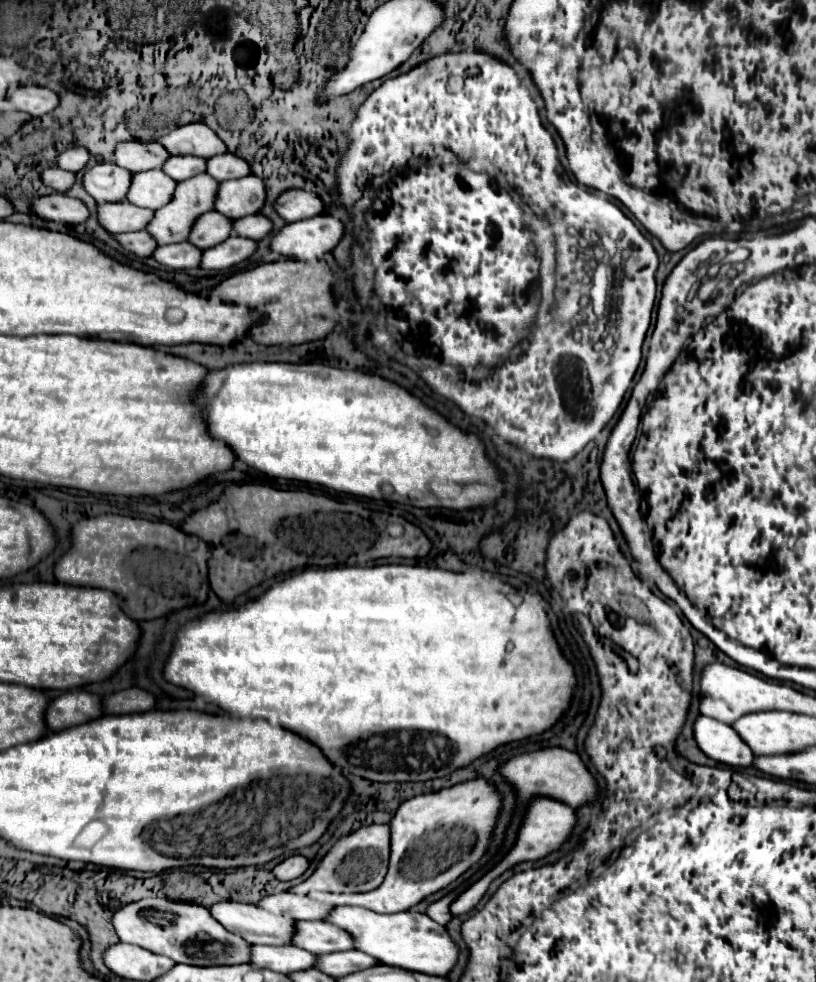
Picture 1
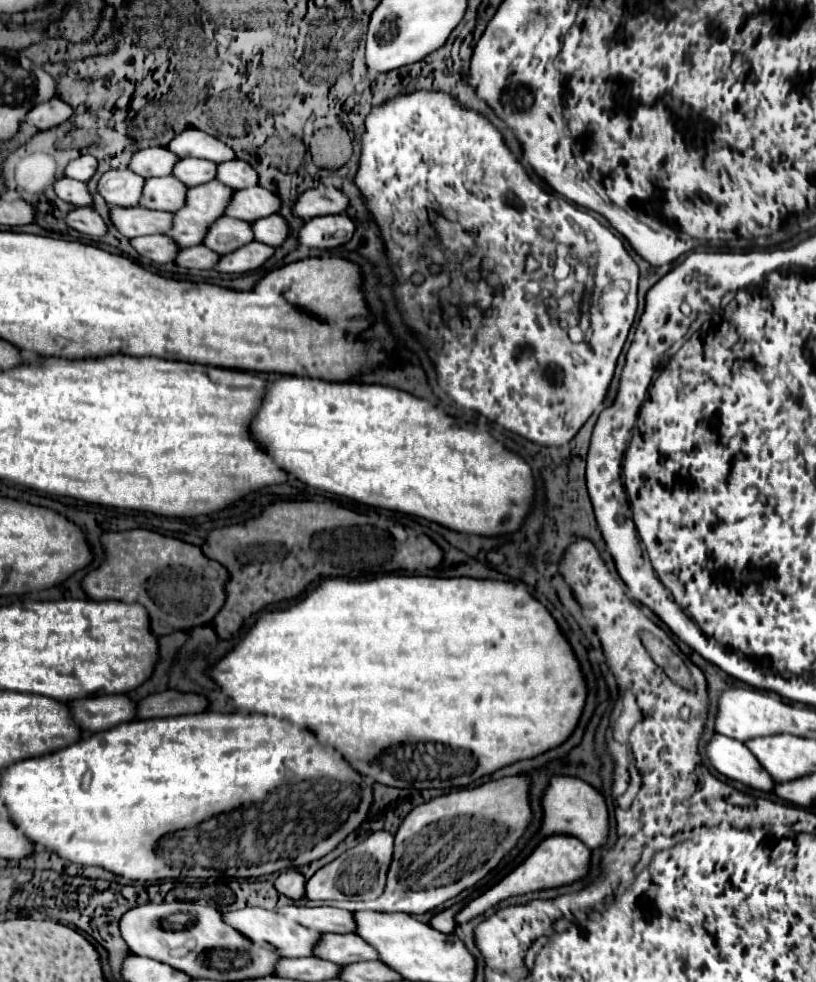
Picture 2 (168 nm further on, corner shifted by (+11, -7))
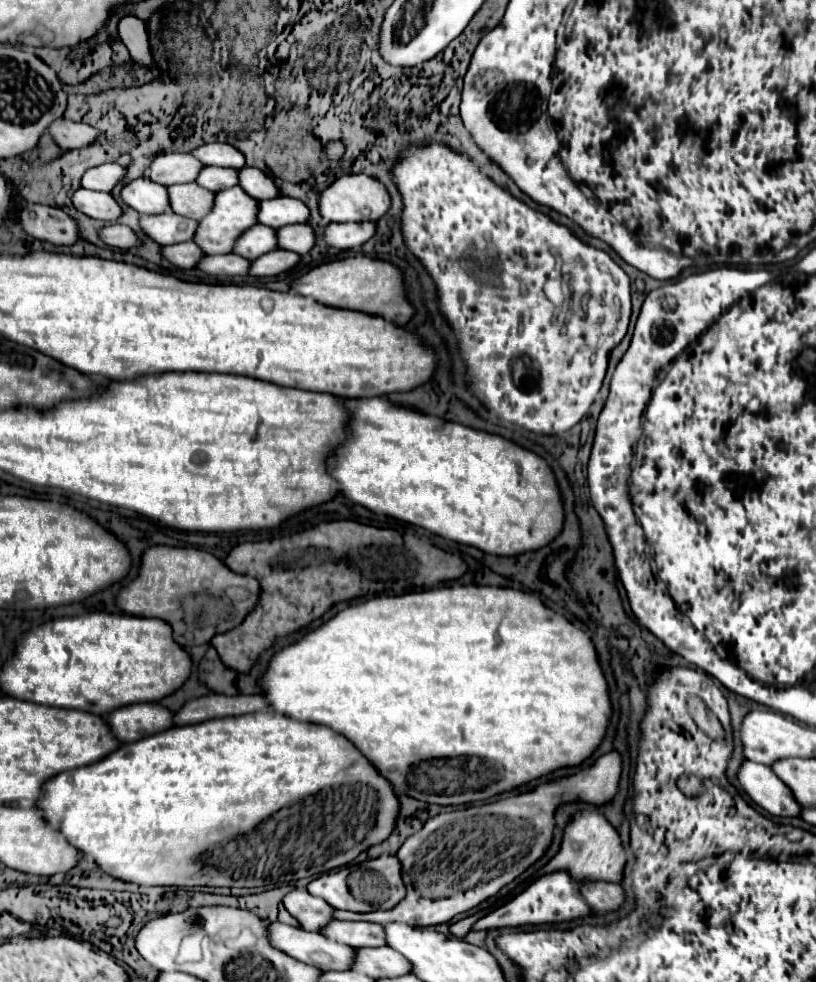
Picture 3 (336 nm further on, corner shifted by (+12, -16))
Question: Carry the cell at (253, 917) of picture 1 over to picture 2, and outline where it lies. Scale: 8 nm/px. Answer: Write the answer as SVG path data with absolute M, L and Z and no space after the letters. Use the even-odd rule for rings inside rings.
M259 907L227 911L221 917L225 919L225 923L229 923L229 927L233 927L235 931L241 931L241 935L247 935L249 941L253 941L261 947L269 947L269 949L277 951L277 955L281 955L281 957L309 957L309 955L313 955L311 953L313 943L319 937L317 931L307 929L295 921L289 921L289 919L277 915L275 911L267 911L267 909L259 909Z

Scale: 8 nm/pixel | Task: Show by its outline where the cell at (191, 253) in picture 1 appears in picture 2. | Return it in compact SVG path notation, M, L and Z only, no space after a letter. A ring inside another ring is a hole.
M195 245L195 247L181 249L177 253L177 257L173 259L173 263L177 267L185 267L185 269L213 269L217 259L219 259L219 255L213 253L211 249L207 249L205 245Z

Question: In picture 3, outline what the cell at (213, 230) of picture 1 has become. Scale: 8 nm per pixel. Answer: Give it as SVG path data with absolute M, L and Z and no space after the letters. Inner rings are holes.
M256 224L252 228L248 228L236 242L234 252L248 258L248 260L256 260L258 256L264 256L272 250L276 250L276 230Z

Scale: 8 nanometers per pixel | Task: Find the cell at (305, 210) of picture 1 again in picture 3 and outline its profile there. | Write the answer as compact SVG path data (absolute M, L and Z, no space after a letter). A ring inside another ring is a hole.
M344 174L334 180L320 196L320 214L330 222L362 222L362 210L370 208L370 218L376 222L390 210L390 194L380 180L368 174Z

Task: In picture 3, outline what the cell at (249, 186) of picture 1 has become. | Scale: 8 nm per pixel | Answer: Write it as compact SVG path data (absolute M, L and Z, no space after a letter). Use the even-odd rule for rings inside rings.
M278 196L272 200L260 202L258 222L270 228L278 230L288 224L302 224L302 222L308 222L308 218L310 218L310 208L302 200Z

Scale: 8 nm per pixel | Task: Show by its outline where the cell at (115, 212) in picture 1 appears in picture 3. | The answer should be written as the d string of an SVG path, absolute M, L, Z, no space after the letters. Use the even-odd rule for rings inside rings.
M164 212L158 216L142 216L140 218L142 230L162 246L192 240L192 236L196 232L196 224L198 224L196 220L176 216L174 212Z

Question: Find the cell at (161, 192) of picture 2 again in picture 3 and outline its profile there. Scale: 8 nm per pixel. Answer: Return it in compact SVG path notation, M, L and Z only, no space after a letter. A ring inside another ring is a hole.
M194 182L170 186L168 192L170 192L170 210L194 220L202 220L212 210L212 200L216 196L216 192L208 192L206 188L200 188L200 184Z

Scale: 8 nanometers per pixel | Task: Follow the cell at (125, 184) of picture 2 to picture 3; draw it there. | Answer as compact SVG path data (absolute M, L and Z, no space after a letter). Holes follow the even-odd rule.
M148 178L132 180L124 186L122 198L128 206L140 214L162 214L168 212L168 188Z

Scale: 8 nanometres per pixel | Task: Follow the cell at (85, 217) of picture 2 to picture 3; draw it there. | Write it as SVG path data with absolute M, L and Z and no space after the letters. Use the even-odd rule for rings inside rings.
M110 224L110 226L100 230L100 236L108 246L116 246L116 248L122 248L122 250L138 248L142 244L140 236L124 224Z

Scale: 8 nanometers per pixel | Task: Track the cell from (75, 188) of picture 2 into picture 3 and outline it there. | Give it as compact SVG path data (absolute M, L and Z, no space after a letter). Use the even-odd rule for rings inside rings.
M80 188L72 196L72 202L80 212L84 212L96 220L116 222L122 216L120 204L112 198L112 194L106 194L106 192L94 192L94 190Z

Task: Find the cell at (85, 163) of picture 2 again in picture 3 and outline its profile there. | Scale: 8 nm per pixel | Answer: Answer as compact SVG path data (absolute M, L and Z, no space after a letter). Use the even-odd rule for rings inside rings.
M102 164L96 168L90 168L82 176L82 188L88 190L100 190L100 192L112 192L120 182L124 182L126 168L120 164Z

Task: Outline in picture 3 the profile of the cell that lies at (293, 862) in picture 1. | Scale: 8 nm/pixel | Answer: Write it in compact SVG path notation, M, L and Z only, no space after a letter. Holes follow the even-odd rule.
M306 890L290 892L284 898L284 906L300 922L300 926L310 932L320 932L334 920L334 908Z

